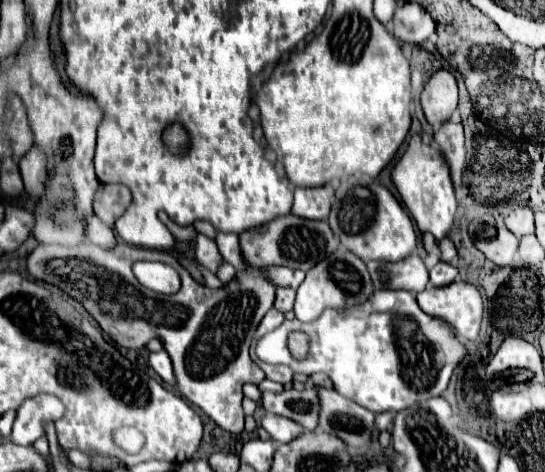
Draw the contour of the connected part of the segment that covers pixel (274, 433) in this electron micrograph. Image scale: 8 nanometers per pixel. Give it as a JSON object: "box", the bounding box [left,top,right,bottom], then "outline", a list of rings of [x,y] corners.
{"box":[260,413,302,443],"outline":[[[266,413],[262,417],[262,423],[260,423],[274,441],[278,443],[288,443],[292,441],[296,435],[300,435],[302,427],[298,423],[292,423],[290,419],[286,417],[280,417],[280,415],[274,415],[274,413]]]}

